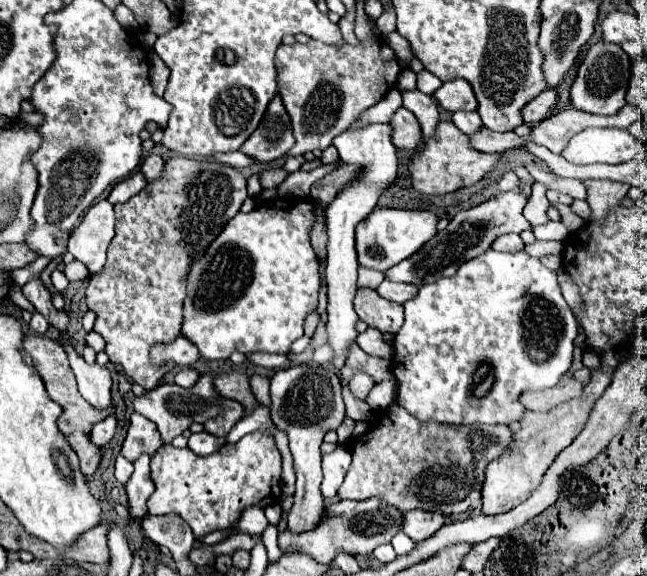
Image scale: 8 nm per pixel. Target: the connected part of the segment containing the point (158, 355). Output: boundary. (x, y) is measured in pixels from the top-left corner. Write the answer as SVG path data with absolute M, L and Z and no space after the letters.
M177 336L171 344L157 344L151 352L153 364L163 364L165 360L173 360L179 366L191 366L199 358L197 346L185 336Z

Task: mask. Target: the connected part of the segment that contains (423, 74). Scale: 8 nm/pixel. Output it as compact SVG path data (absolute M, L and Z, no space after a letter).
M421 70L421 72L417 74L417 88L419 88L421 92L425 92L425 94L431 96L439 86L441 86L441 80L437 80L431 72Z

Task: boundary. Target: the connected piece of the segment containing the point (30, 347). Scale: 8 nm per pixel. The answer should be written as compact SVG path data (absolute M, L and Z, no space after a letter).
M27 334L23 338L23 346L25 346L25 352L31 354L33 364L37 368L39 376L45 382L47 394L51 396L53 402L57 402L63 408L63 412L61 412L61 416L57 420L59 430L63 432L63 436L67 438L67 442L71 444L71 448L77 452L79 460L81 460L81 472L85 476L91 476L95 472L95 468L99 466L99 460L89 460L89 458L97 458L97 448L89 442L89 432L91 432L91 426L93 424L97 424L97 422L105 420L109 414L113 414L113 408L109 408L107 412L99 412L93 406L89 406L89 402L79 394L77 380L73 376L73 370L69 368L69 358L65 356L65 348L59 342L49 340L49 338L43 338L43 336Z

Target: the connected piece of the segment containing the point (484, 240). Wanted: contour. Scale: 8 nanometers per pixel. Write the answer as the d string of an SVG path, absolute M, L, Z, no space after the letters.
M519 180L519 184L513 190L499 192L497 196L485 200L483 204L477 204L469 210L461 210L459 214L455 214L455 218L447 224L447 230L437 232L439 236L433 236L433 240L429 240L429 244L425 244L421 248L421 252L417 252L417 256L409 256L409 260L403 260L395 268L389 268L389 272L385 272L385 276L389 280L409 282L415 286L435 282L443 276L453 276L453 272L463 262L467 262L467 260L483 254L487 248L491 248L495 238L509 234L509 232L519 234L519 232L527 230L529 222L521 214L525 204L527 204L527 196L523 194L523 182Z

